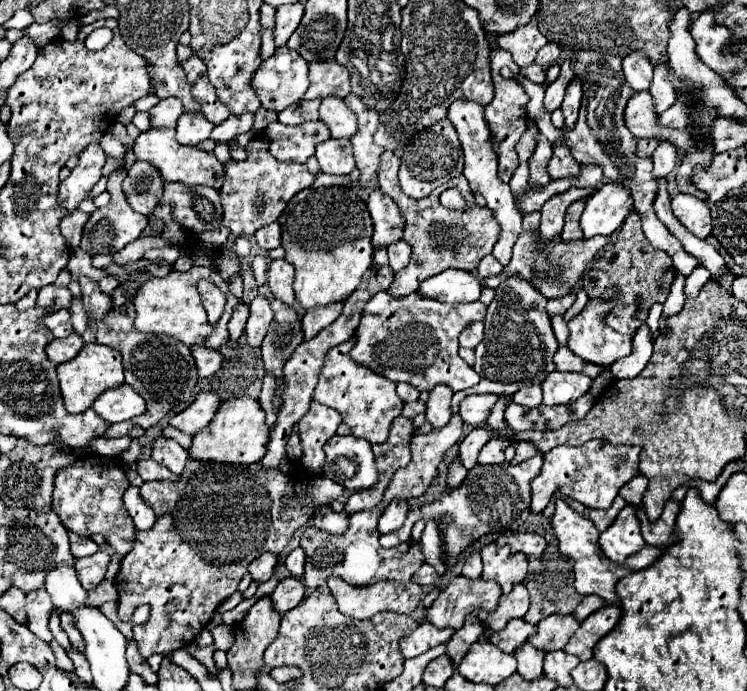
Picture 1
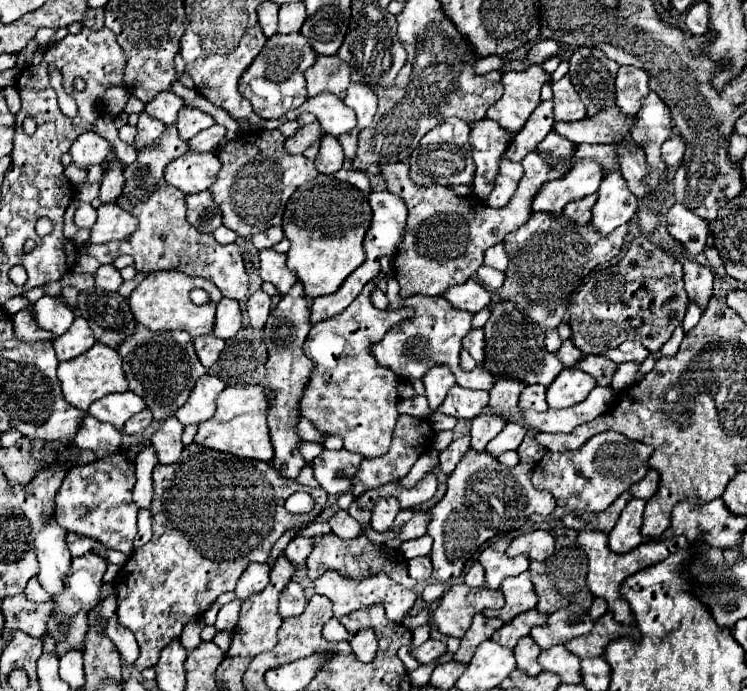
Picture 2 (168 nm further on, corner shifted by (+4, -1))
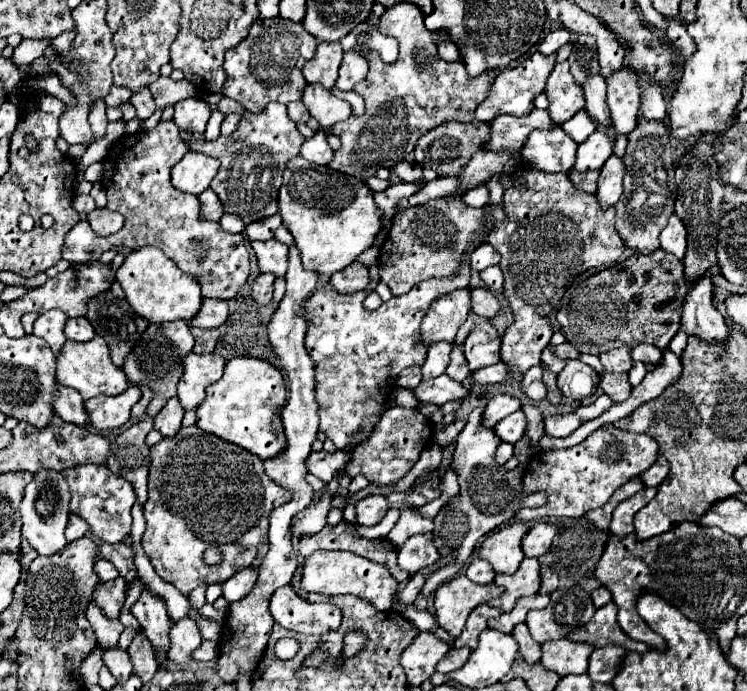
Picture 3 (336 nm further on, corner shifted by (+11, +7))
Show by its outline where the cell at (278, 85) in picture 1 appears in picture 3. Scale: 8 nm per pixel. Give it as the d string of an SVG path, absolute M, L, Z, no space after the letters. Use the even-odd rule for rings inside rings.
M281 16L269 20L257 20L249 36L225 52L225 74L227 80L221 88L221 94L237 100L249 112L261 112L269 102L289 104L293 100L301 100L307 80L301 74L301 68L307 60L313 58L319 40L305 32L301 22L291 22Z

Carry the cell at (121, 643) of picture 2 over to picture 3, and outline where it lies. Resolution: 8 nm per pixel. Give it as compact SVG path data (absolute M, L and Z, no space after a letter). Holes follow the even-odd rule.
M117 576L109 582L99 582L97 590L93 592L93 602L103 608L109 618L119 618L119 612L125 602L125 580Z

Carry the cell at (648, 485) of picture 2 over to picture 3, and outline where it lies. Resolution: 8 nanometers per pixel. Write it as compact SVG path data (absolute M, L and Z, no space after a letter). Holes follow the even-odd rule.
M659 456L657 462L641 474L641 480L645 486L659 486L667 478L667 474L669 474L669 462L665 460L665 456Z

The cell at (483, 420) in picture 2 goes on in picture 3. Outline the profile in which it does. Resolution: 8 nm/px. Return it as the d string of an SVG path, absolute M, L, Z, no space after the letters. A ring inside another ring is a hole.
M499 394L495 396L493 400L489 400L487 408L485 408L485 414L483 414L483 424L487 426L495 426L499 420L503 420L505 416L517 412L521 408L521 402L515 398L515 396L509 396L509 394Z

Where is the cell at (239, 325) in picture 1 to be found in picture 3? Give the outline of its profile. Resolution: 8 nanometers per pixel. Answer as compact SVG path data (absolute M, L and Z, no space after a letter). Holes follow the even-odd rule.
M205 298L203 304L201 304L201 310L189 322L189 326L197 326L197 328L219 328L227 320L227 314L229 314L227 312L227 302Z

